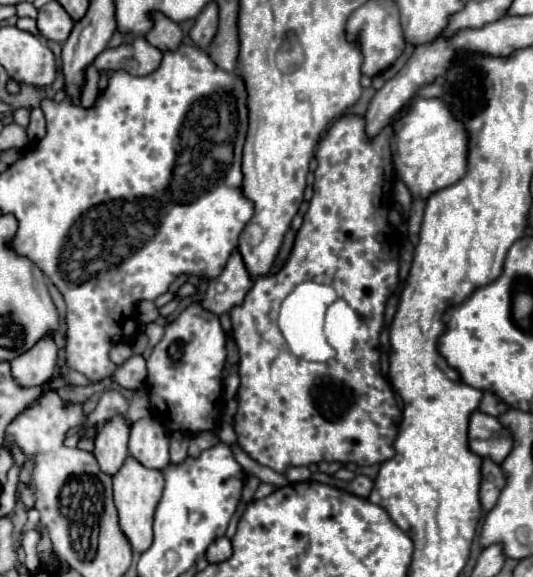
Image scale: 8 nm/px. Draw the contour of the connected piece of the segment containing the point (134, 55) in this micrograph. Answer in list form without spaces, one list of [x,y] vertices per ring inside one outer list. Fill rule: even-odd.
[[[137,36],[131,44],[121,44],[119,48],[107,48],[101,52],[93,66],[97,72],[107,70],[127,70],[133,76],[147,76],[161,64],[161,50],[151,46],[143,36]]]

